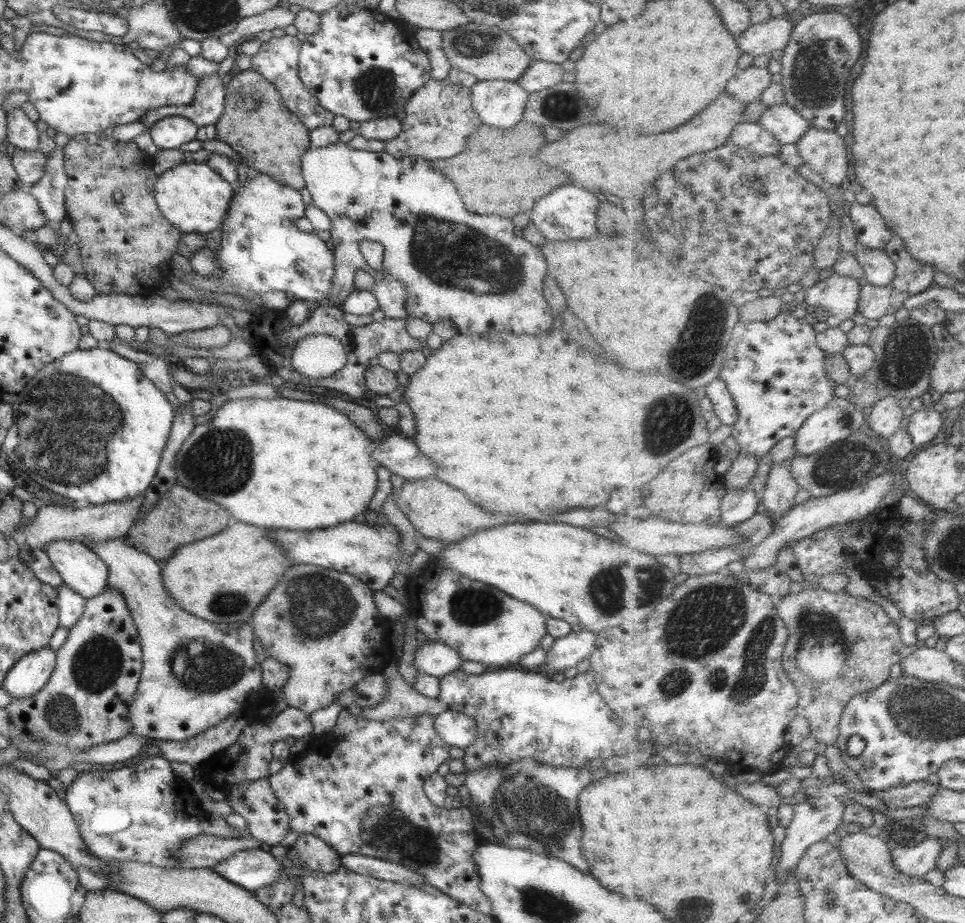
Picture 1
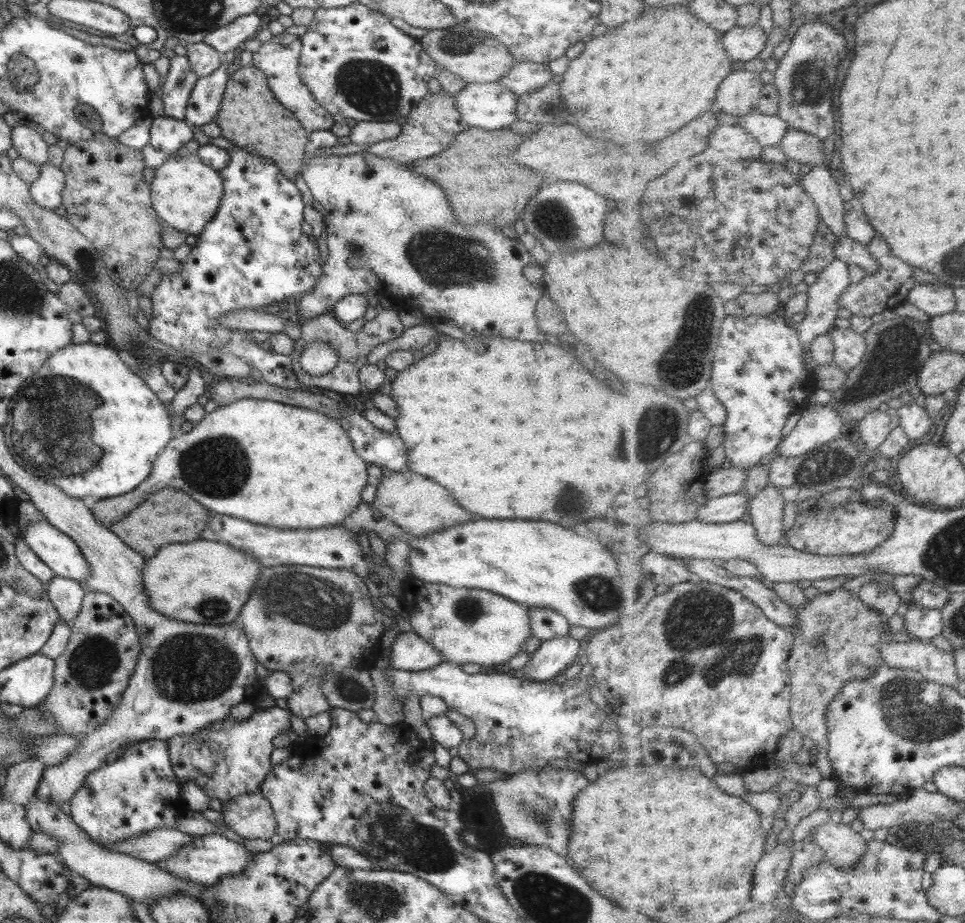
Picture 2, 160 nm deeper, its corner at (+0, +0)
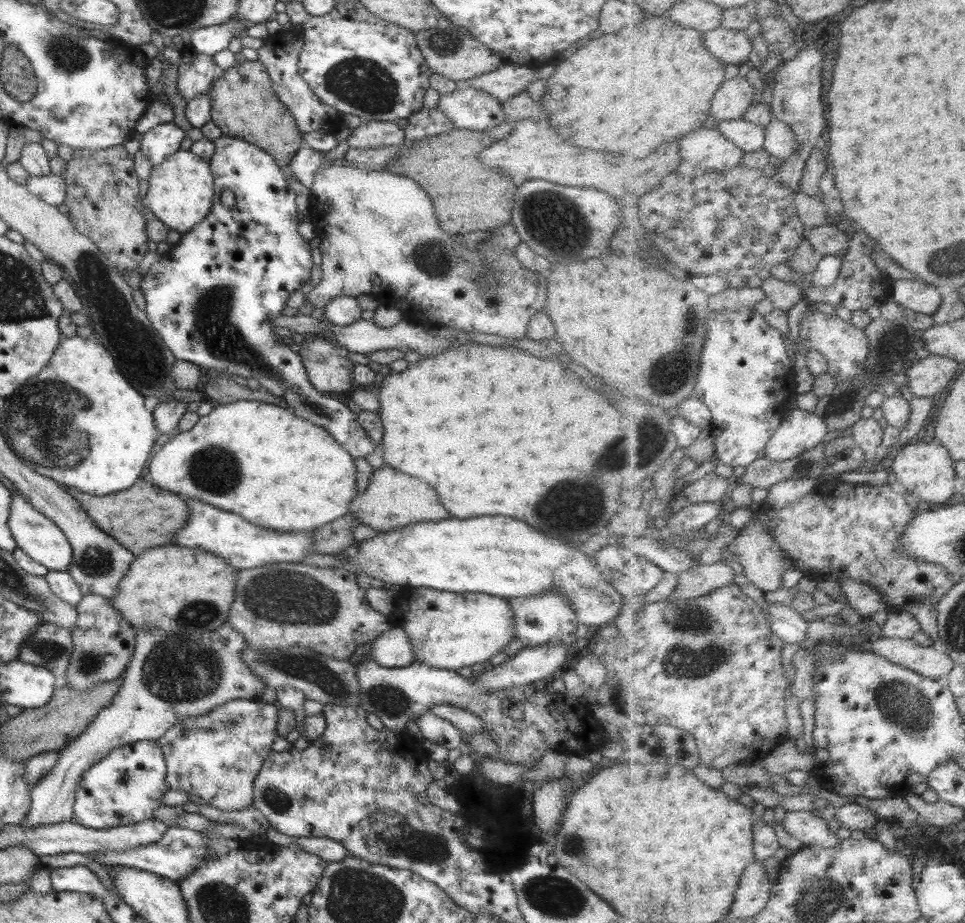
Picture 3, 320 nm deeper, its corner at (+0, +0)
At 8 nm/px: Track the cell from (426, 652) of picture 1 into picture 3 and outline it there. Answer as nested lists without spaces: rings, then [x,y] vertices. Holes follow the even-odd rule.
[[[399,628],[377,635],[371,642],[367,658],[383,668],[399,668],[414,662],[414,654],[407,635]]]

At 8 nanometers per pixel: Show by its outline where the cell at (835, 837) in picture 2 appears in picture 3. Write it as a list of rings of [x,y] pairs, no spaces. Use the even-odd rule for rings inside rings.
[[[814,810],[786,811],[781,825],[804,845],[833,848],[843,842],[835,832],[829,830],[825,819]]]

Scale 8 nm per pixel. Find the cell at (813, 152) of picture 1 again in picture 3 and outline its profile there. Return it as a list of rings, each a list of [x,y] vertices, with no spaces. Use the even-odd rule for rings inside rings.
[[[773,119],[767,125],[764,149],[779,159],[788,159],[800,147],[797,134],[782,120]]]

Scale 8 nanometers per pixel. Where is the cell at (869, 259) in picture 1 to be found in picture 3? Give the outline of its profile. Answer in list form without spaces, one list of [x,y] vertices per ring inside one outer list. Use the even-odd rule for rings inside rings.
[[[830,224],[809,227],[805,240],[809,241],[821,254],[843,256],[850,247],[851,239],[836,226]]]

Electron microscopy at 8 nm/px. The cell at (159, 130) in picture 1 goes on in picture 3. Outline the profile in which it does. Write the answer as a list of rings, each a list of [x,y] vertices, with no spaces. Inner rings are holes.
[[[173,122],[158,124],[141,135],[138,151],[147,157],[151,165],[158,165],[179,150],[185,138],[186,134]]]

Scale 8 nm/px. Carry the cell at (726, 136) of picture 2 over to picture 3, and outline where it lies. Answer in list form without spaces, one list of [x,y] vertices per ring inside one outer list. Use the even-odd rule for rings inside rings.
[[[701,128],[681,140],[682,162],[704,166],[709,162],[714,171],[735,168],[744,158],[744,150],[729,141],[718,129]]]

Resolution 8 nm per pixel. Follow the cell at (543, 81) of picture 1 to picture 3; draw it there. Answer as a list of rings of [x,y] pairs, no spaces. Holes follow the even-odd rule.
[[[505,63],[502,67],[477,78],[458,81],[457,88],[473,88],[487,92],[500,104],[526,90],[526,86],[537,80],[537,72],[529,68],[512,63]]]

